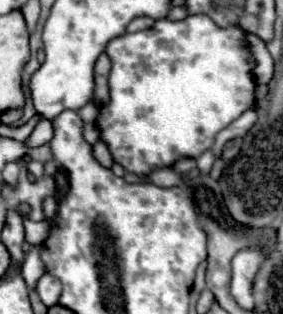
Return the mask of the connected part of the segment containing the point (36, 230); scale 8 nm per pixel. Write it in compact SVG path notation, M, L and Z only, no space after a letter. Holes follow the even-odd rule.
M25 220L25 240L33 246L39 246L45 242L47 234L49 234L49 222L43 220L43 224L39 222L33 222L33 220ZM43 226L43 228L41 228Z

